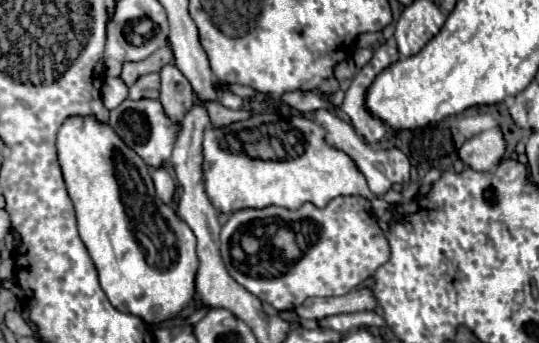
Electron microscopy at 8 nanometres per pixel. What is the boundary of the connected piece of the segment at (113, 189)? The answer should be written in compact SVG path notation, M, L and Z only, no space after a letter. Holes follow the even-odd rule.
M94 115L68 117L58 131L56 149L68 195L76 209L80 237L96 265L102 291L106 293L110 303L118 311L142 317L146 323L158 323L178 315L192 301L198 263L196 237L192 235L192 231L188 231L188 227L184 227L184 223L180 223L170 205L164 205L160 203L160 199L156 199L154 183L144 159L118 137L110 123L98 121ZM138 233L144 233L152 239L156 247L156 253L152 253L152 257L148 257L146 249L140 245Z

